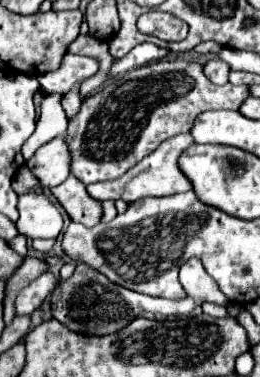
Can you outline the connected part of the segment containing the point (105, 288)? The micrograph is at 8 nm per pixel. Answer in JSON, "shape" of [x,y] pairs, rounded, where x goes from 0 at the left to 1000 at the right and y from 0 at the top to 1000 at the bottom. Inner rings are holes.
{"shape":[[[296,700],[281,732],[258,743],[235,743],[235,753],[204,769],[196,833],[265,875],[304,881],[319,891],[412,891],[412,886],[442,886],[473,875],[527,838],[573,838],[596,828],[658,828],[665,838],[727,838],[781,801],[835,801],[858,812],[881,806],[858,775],[835,769],[827,743],[812,743],[796,727],[758,732],[750,769],[719,780],[712,796],[635,796],[635,790],[573,790],[558,780],[458,764],[458,753],[412,743],[412,732],[396,732],[388,721],[350,716],[335,700]]]}

